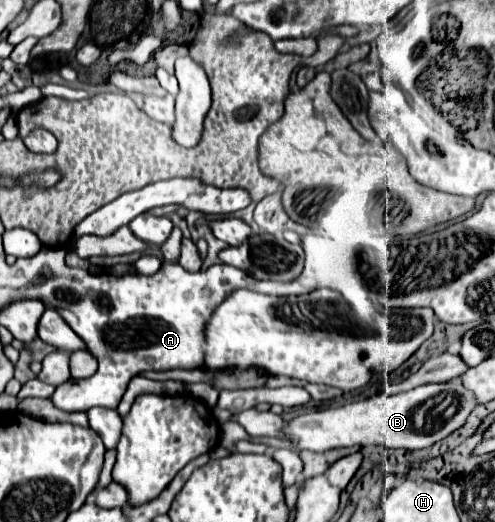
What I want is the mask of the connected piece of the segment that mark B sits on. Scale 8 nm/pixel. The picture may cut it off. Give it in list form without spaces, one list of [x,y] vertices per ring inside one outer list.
[[[460,379],[448,383],[426,383],[398,395],[378,393],[370,399],[348,403],[336,409],[310,411],[286,425],[286,437],[296,441],[298,449],[326,451],[352,445],[384,445],[388,449],[426,449],[462,427],[476,407],[476,397]]]

